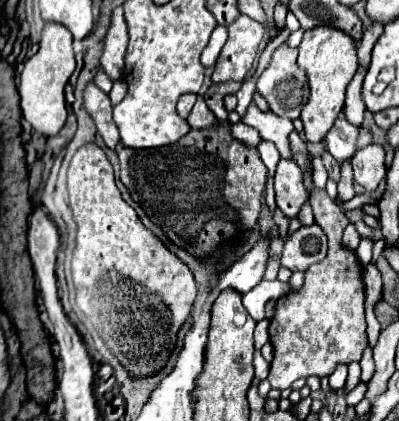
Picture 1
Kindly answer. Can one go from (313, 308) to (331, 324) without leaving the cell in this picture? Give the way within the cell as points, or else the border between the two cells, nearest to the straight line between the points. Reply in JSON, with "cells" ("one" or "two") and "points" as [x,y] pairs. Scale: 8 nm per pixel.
{"cells":"one","points":[[324,314]]}

